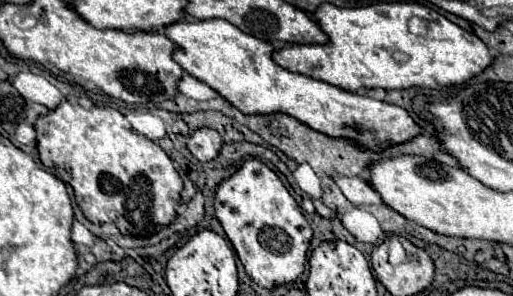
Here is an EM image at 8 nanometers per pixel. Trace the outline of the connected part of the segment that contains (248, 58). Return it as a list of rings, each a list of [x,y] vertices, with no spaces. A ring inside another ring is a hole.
[[[178,20],[164,28],[164,36],[174,42],[172,60],[178,62],[184,72],[208,84],[244,114],[284,112],[322,134],[332,138],[354,138],[360,146],[376,152],[406,142],[420,132],[418,124],[400,106],[346,92],[322,80],[280,68],[272,60],[274,48],[270,44],[244,34],[228,20]]]

